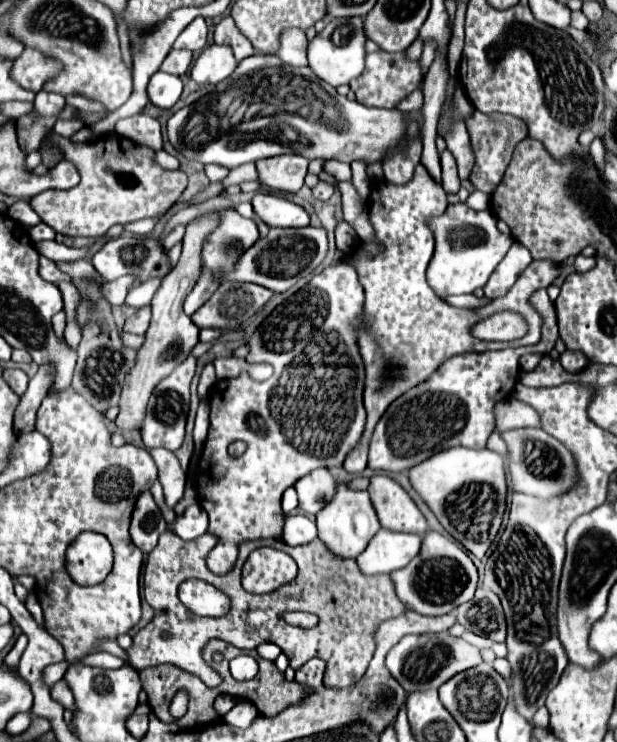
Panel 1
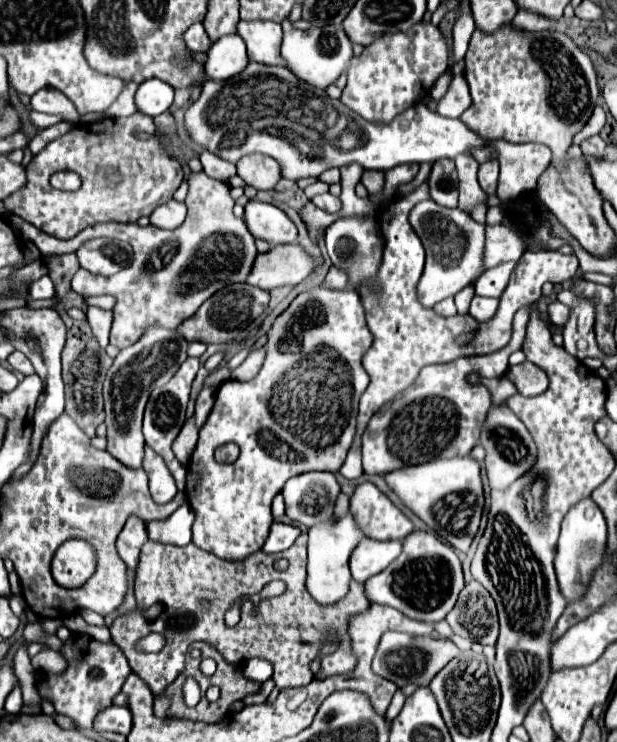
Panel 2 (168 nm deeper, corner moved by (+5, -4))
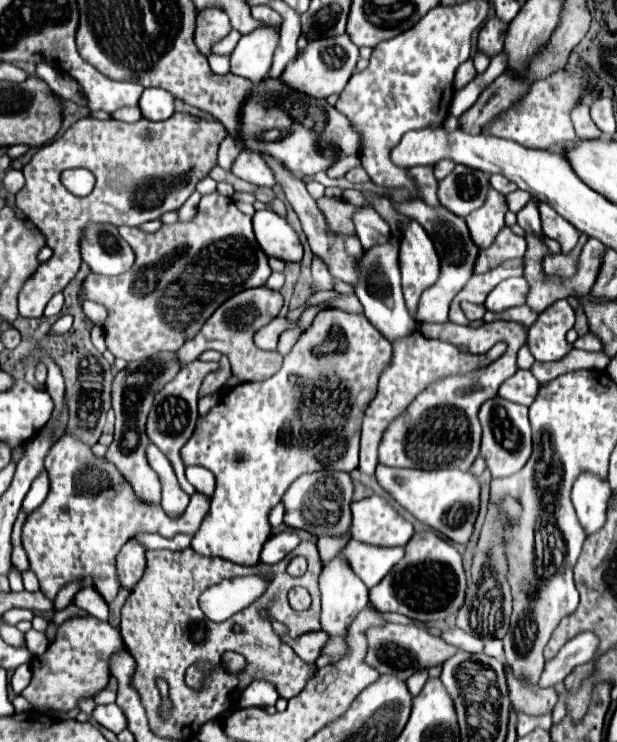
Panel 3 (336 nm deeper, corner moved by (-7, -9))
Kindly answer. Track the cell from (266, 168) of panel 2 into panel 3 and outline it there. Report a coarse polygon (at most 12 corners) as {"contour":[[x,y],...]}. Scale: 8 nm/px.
{"contour":[[242,151],[232,173],[260,187],[274,187],[274,173],[252,151]]}

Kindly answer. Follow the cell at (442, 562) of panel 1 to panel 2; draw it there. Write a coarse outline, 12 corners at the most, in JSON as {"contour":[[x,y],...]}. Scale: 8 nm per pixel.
{"contour":[[414,530],[368,600],[440,622],[464,588],[452,546]]}

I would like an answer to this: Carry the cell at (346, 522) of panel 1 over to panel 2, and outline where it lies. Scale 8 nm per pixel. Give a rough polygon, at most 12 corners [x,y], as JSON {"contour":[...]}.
{"contour":[[348,512],[308,530],[308,592],[334,604],[364,532]]}

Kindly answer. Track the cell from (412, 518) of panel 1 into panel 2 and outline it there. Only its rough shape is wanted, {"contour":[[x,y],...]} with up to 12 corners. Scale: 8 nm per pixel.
{"contour":[[372,482],[350,496],[350,512],[374,540],[404,540],[414,524]]}

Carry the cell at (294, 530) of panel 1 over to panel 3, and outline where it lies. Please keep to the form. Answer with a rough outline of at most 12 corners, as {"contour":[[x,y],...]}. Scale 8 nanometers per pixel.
{"contour":[[282,531],[264,543],[260,563],[282,561],[298,543],[296,533]]}

